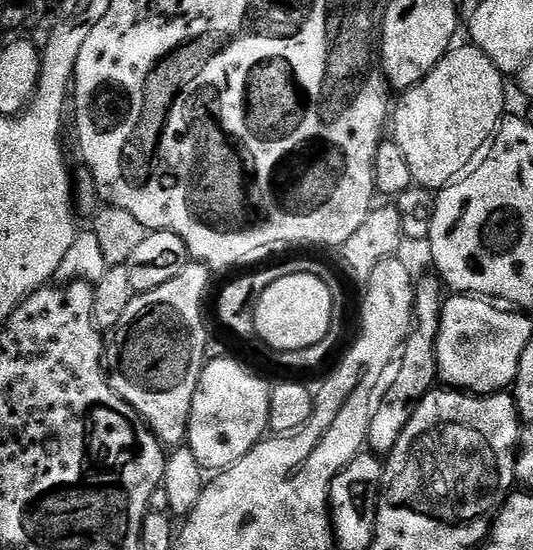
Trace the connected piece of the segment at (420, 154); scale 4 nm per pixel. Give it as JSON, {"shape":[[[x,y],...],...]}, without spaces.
{"shape":[[[472,43],[465,44],[451,48],[444,59],[436,63],[434,70],[419,85],[413,85],[401,98],[403,101],[399,105],[397,102],[392,109],[392,140],[400,147],[400,151],[404,151],[404,159],[408,159],[414,185],[431,191],[441,191],[447,185],[453,185],[479,160],[480,154],[491,144],[507,112],[507,78],[496,67],[496,63],[484,55],[484,51]]]}

